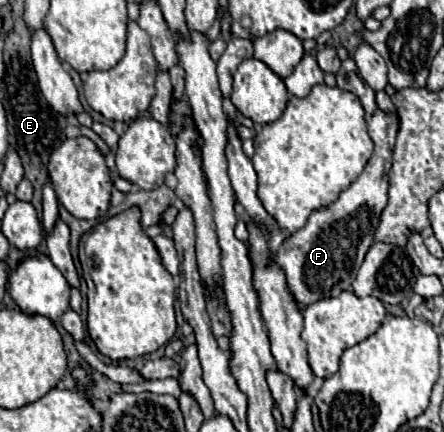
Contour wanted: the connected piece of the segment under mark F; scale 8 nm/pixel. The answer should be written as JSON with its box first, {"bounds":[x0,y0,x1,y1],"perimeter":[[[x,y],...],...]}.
{"bounds":[276,110,398,306],"perimeter":[[[376,110],[372,116],[368,116],[368,134],[374,140],[374,154],[368,160],[364,172],[350,184],[348,190],[344,190],[340,194],[340,198],[336,202],[332,202],[330,206],[324,206],[322,210],[314,210],[314,214],[310,214],[310,218],[308,218],[308,224],[304,228],[300,228],[298,232],[290,234],[278,248],[276,264],[286,272],[288,286],[290,286],[298,304],[308,306],[316,300],[338,296],[344,290],[352,290],[352,280],[354,280],[368,248],[374,244],[374,232],[376,232],[380,214],[388,202],[388,170],[392,164],[392,148],[396,142],[396,132],[398,132],[398,118],[394,114]]]}

